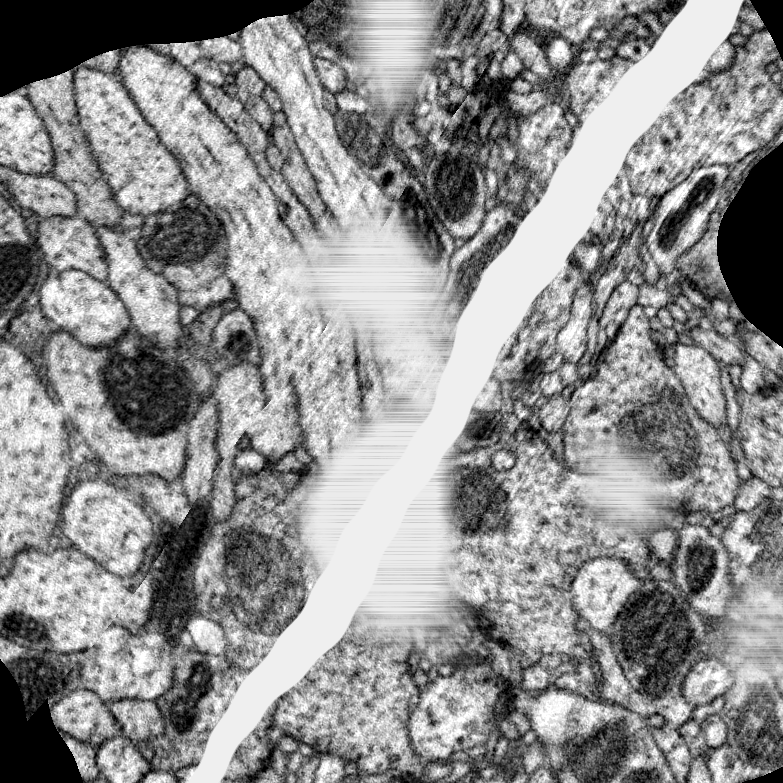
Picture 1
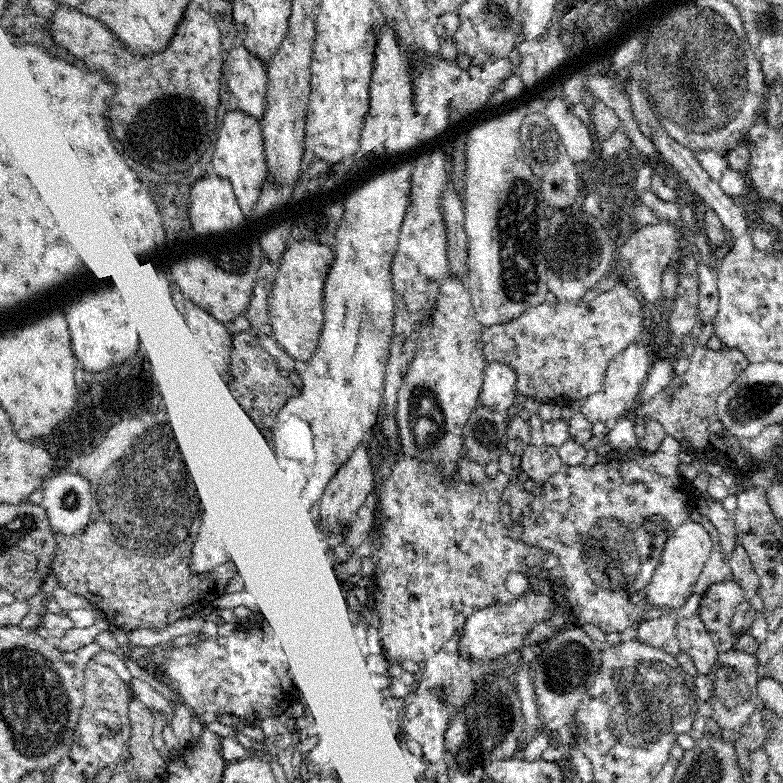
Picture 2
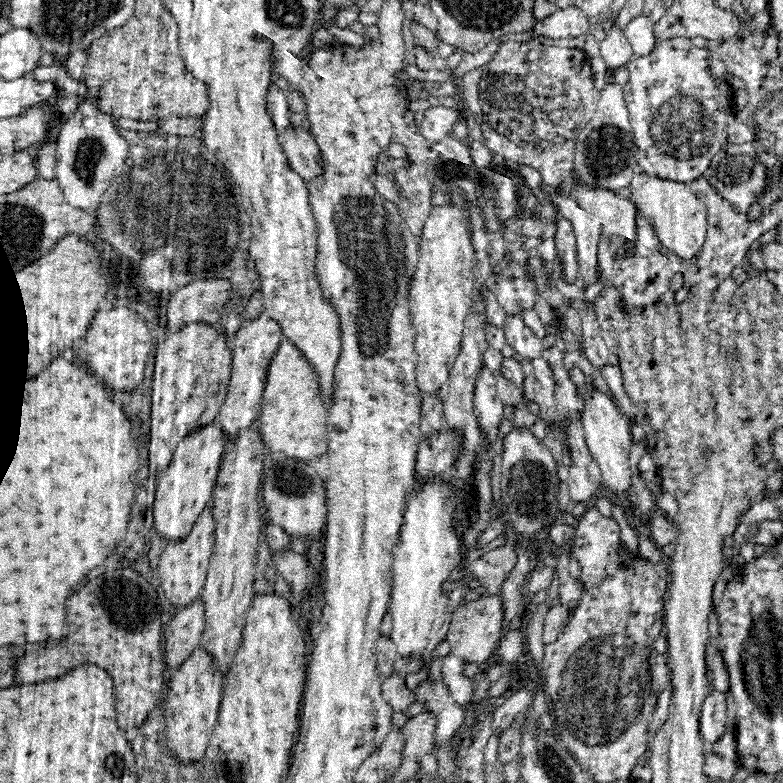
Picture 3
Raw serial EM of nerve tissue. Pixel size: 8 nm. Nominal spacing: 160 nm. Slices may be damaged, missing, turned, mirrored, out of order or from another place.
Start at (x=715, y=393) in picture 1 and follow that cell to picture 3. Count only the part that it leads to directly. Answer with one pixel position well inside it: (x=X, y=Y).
(x=677, y=218)

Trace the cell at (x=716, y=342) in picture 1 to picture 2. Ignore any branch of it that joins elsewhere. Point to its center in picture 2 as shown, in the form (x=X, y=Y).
(x=745, y=575)

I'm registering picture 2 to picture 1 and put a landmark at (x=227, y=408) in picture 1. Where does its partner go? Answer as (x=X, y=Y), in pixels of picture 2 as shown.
(x=277, y=282)

